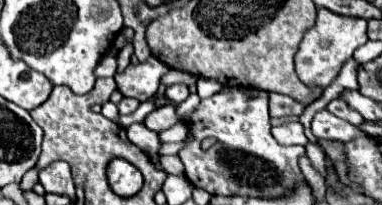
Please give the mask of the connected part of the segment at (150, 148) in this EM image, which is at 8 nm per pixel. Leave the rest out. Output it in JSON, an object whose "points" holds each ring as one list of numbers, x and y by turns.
{"points":[[135,123,131,127,127,127,127,137,133,145,137,145,141,151,145,151,149,157,155,157,161,143,157,139,155,131,149,131,143,123]]}

